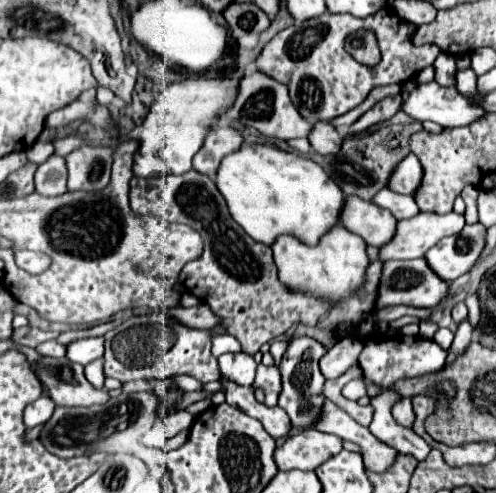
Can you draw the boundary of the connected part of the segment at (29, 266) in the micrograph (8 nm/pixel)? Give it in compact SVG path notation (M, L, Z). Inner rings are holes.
M18 250L14 254L18 258L18 264L22 268L26 268L28 272L42 272L48 264L50 264L50 258L46 258L46 254L38 254L38 252L30 252L30 250ZM24 260L24 262L20 262Z

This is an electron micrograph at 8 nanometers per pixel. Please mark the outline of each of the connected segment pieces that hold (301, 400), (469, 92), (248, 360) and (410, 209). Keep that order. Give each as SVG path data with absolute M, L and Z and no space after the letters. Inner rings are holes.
M296 338L288 344L288 350L282 356L282 362L280 362L282 392L280 392L280 398L278 398L278 406L286 410L294 428L308 430L322 416L322 406L326 402L326 396L322 394L324 376L318 370L318 360L324 352L326 352L326 348L320 342L316 342L312 338Z
M468 68L468 70L458 70L456 72L456 88L466 94L466 96L472 96L476 98L476 84L478 76L475 72Z
M228 352L218 356L220 372L224 378L230 378L232 382L240 382L242 386L250 386L254 382L254 372L256 372L256 362L250 354L244 352Z
M390 188L380 190L378 198L374 198L374 204L378 204L380 208L386 208L394 214L396 220L404 220L404 218L412 218L420 212L420 208L416 206L414 196L404 196L404 194L396 194Z

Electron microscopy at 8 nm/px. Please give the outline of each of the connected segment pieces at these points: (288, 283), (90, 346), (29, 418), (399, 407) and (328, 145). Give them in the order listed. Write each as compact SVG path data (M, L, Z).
M334 226L318 246L306 246L296 238L278 238L272 252L278 266L278 278L288 290L310 294L312 298L330 302L330 306L340 306L346 298L352 298L356 290L364 286L366 270L370 266L366 242L344 226Z
M82 338L82 340L74 340L68 344L68 358L72 362L78 362L82 366L86 366L88 362L100 358L104 354L102 348L102 338Z
M40 396L32 404L28 404L24 408L24 424L26 424L26 428L34 428L34 426L46 422L54 414L54 408L56 408L56 404L48 396Z
M401 398L392 407L392 416L400 426L404 428L412 428L414 424L414 412L412 412L412 404L410 398Z
M314 124L314 130L310 132L310 144L322 156L338 154L342 148L342 142L344 142L342 136L330 124Z

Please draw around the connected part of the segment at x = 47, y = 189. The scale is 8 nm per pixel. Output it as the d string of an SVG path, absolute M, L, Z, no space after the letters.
M52 154L36 170L36 192L44 196L58 196L66 192L66 162L62 156Z

